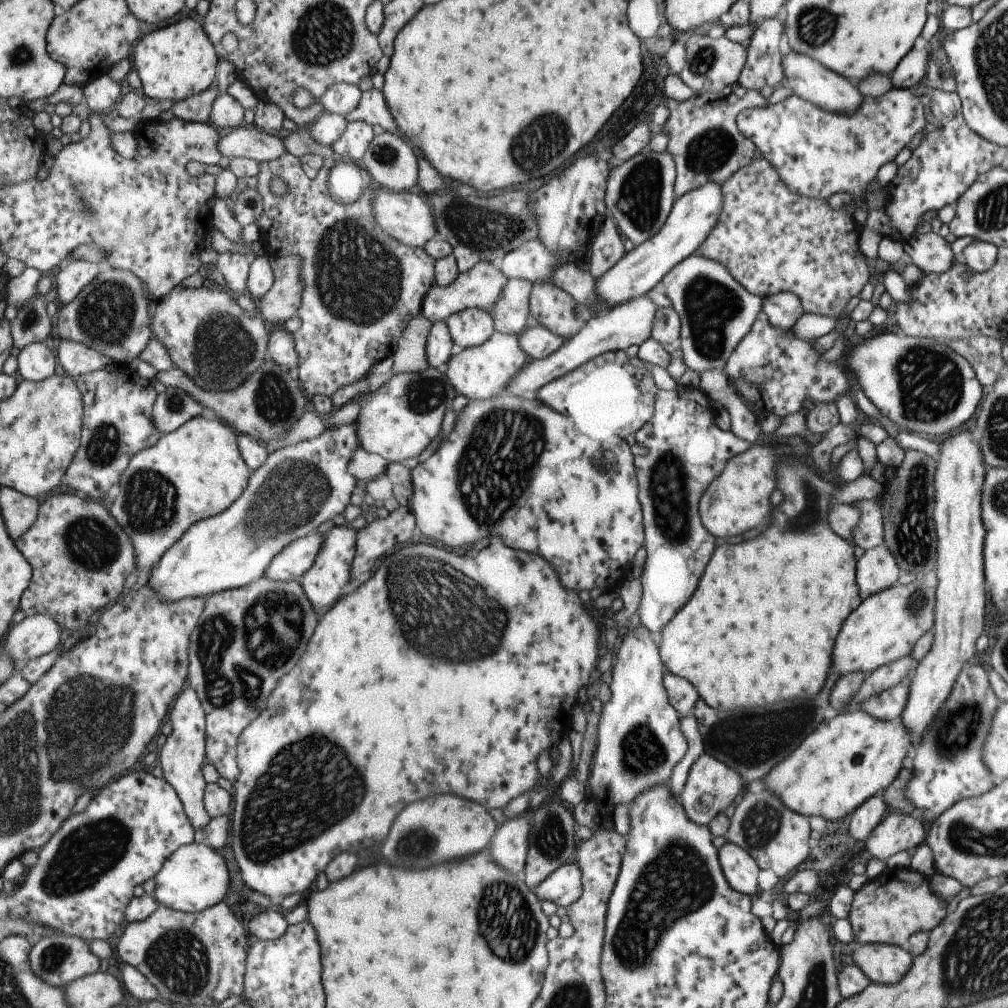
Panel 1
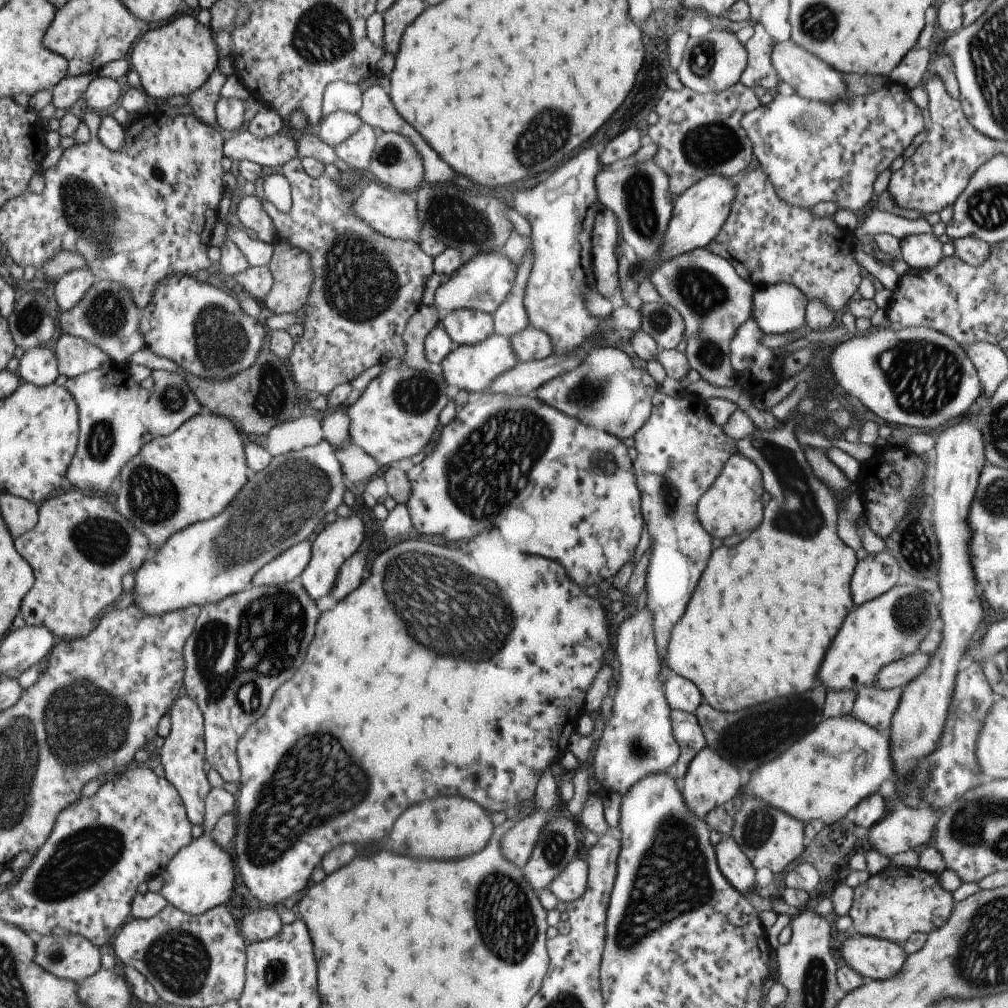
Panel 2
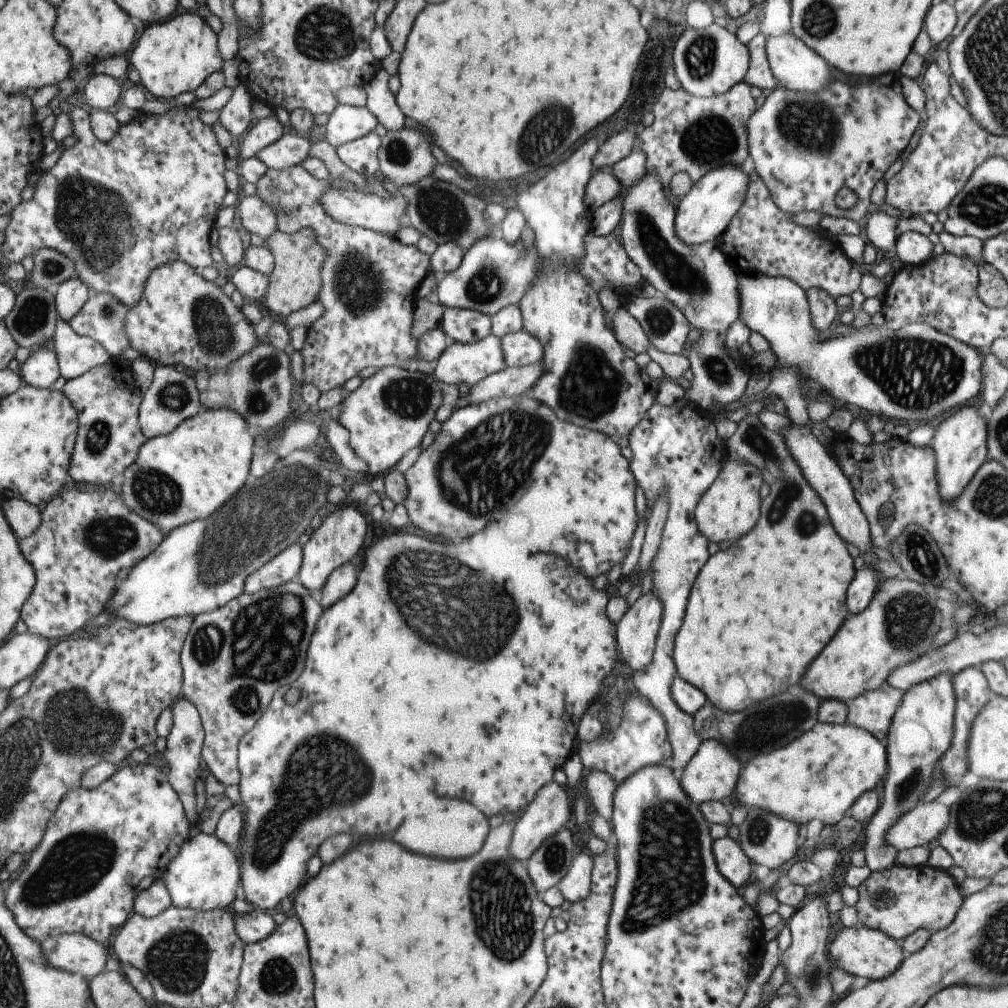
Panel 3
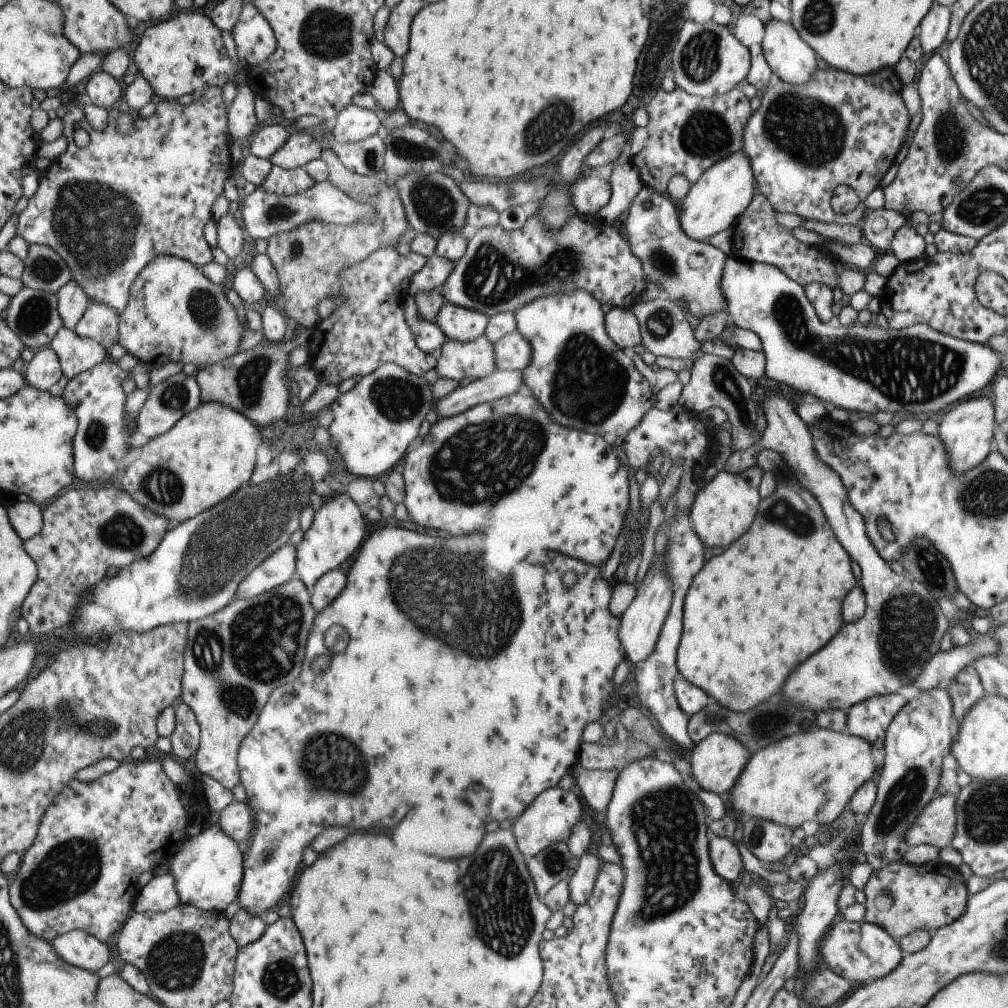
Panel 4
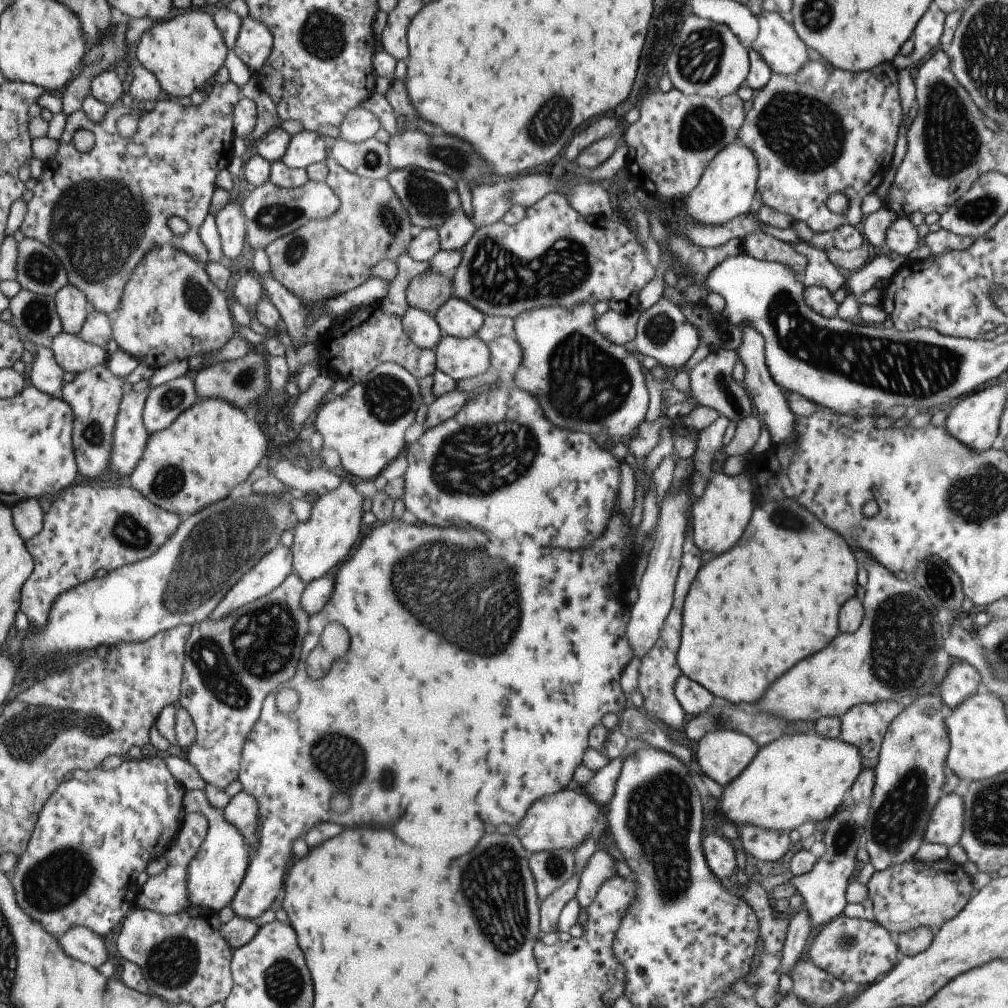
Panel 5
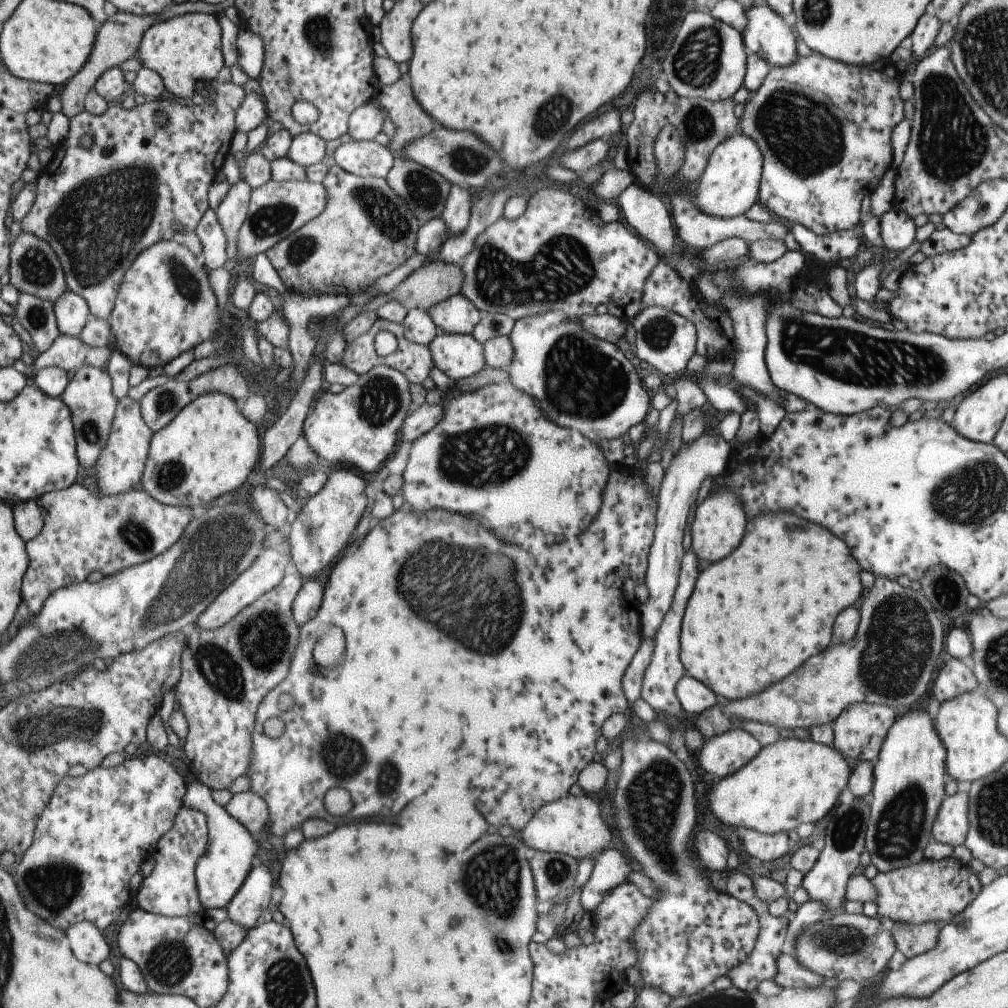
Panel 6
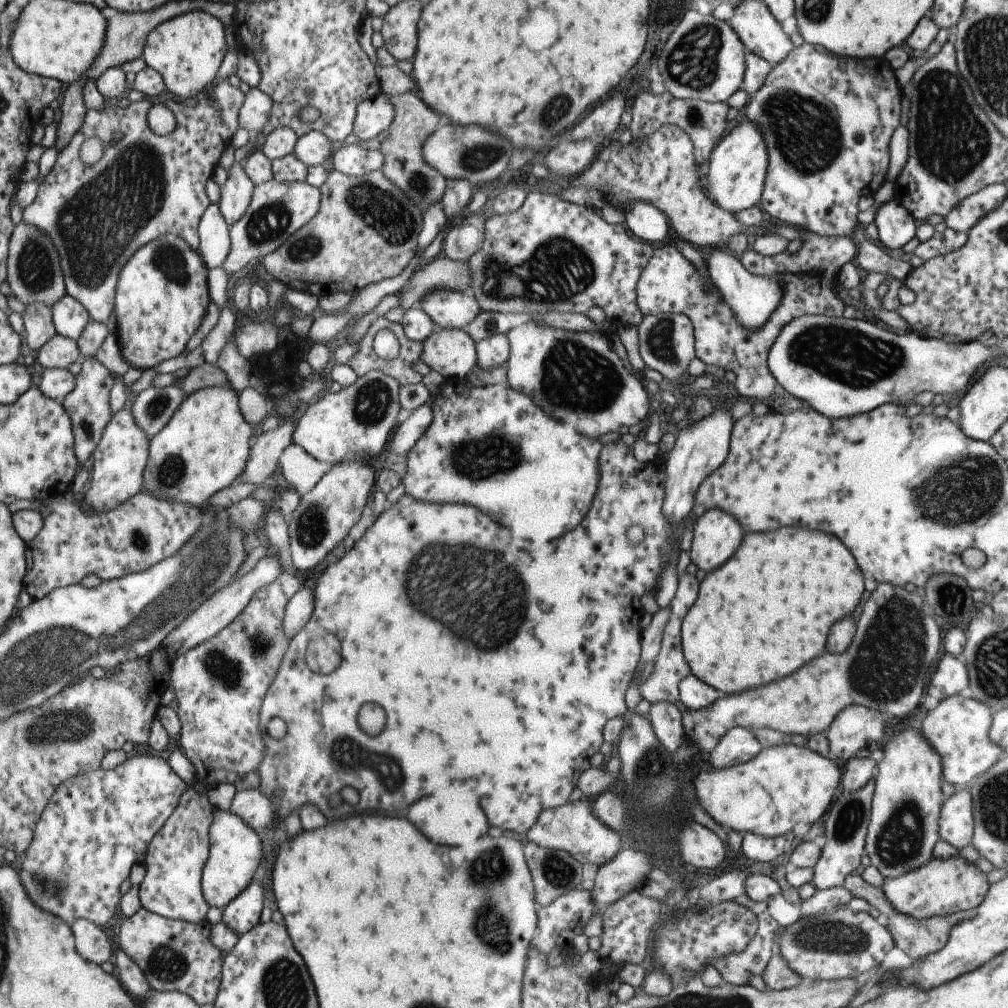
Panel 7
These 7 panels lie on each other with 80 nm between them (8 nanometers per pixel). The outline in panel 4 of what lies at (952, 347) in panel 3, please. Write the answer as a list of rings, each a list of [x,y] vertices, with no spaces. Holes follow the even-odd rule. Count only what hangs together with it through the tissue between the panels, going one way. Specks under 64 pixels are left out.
[[[726,255],[720,276],[720,291],[726,302],[728,322],[740,329],[749,329],[759,338],[765,357],[765,377],[779,382],[784,388],[788,386],[797,393],[809,394],[815,401],[829,402],[847,412],[860,415],[872,415],[880,410],[899,412],[901,400],[901,410],[909,414],[929,415],[929,412],[937,412],[943,406],[977,394],[1002,370],[1002,354],[987,343],[964,341],[937,332],[923,323],[895,330],[872,323],[853,323],[849,327],[837,328],[836,317],[821,322],[809,304],[803,287],[770,264],[742,261],[733,255]]]

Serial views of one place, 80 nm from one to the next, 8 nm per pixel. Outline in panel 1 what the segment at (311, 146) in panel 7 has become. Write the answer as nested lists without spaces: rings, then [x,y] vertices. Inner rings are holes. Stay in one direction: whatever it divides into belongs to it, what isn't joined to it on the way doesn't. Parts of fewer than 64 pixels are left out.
[[[242,124],[225,136],[222,134],[217,141],[217,150],[228,159],[241,157],[258,163],[274,161],[287,153],[281,138],[258,131],[251,124]]]

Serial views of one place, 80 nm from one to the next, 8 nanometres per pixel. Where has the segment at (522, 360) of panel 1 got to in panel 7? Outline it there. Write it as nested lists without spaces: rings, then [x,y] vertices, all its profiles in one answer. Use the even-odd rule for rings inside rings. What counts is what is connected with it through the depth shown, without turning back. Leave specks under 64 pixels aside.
[[[434,328],[421,341],[420,360],[444,379],[462,379],[477,369],[472,338],[463,329]]]

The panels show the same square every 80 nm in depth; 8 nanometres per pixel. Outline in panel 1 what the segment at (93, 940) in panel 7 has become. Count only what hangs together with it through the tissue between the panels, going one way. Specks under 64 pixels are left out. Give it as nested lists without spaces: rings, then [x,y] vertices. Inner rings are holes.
[[[61,933],[43,936],[30,954],[30,966],[37,976],[58,987],[65,987],[80,978],[101,970],[101,959],[91,950],[84,938]]]

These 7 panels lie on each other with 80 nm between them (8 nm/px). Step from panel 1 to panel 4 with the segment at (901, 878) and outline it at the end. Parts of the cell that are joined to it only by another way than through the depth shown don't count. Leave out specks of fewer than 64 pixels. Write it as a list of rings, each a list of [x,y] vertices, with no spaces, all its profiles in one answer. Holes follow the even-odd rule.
[[[899,860],[884,866],[881,870],[872,870],[862,891],[866,897],[863,921],[880,926],[892,939],[896,940],[917,929],[932,933],[940,926],[953,922],[965,910],[966,898],[969,896],[966,884],[957,868],[939,860],[922,865],[903,863]]]

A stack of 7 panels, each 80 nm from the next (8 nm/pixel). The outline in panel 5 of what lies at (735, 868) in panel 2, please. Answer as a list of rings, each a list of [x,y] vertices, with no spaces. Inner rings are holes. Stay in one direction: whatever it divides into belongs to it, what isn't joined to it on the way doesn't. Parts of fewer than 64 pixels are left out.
[[[710,834],[701,839],[700,845],[705,862],[717,880],[729,877],[735,872],[734,848],[729,846],[728,839]]]

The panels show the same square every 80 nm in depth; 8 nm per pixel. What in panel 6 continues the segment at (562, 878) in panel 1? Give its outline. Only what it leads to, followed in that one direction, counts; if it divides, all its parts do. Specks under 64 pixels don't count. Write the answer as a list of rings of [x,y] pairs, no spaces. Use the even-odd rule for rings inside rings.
[[[609,847],[595,856],[591,874],[578,898],[584,911],[596,909],[604,893],[627,882],[626,878],[631,872],[628,859],[627,854],[623,856],[617,848]]]

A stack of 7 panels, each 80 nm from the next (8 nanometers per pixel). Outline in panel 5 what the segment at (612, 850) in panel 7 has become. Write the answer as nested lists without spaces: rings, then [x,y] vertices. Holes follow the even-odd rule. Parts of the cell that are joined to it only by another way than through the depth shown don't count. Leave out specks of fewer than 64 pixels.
[[[561,789],[552,795],[537,799],[528,809],[522,822],[513,829],[528,854],[539,851],[565,849],[573,851],[591,832],[601,808],[587,794]]]

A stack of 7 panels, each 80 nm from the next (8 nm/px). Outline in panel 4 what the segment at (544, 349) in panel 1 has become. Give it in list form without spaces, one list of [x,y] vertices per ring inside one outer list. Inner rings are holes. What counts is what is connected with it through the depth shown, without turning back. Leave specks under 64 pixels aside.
[[[515,330],[492,343],[496,370],[520,371],[530,361],[529,343]]]

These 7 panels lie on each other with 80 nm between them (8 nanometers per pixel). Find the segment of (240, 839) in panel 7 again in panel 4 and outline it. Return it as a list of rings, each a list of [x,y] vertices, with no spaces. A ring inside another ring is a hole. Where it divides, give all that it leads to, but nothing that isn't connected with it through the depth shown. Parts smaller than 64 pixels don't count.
[[[215,823],[185,843],[171,858],[168,872],[176,880],[174,885],[181,904],[197,907],[199,910],[223,912],[230,902],[236,900],[242,879],[242,862],[243,854],[237,843]]]

